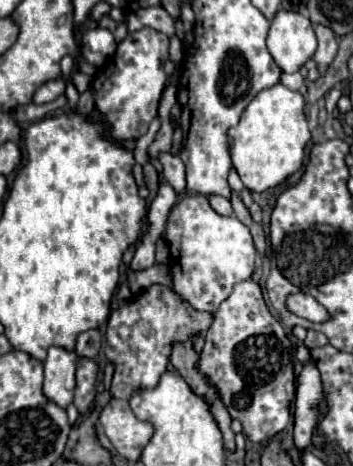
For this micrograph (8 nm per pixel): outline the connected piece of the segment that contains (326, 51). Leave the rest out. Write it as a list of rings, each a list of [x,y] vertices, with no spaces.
[[[319,24],[315,26],[315,34],[317,34],[319,46],[317,46],[313,60],[317,62],[319,74],[325,74],[325,70],[329,68],[329,64],[333,62],[333,58],[337,54],[337,38],[331,32],[331,28],[319,28]]]

